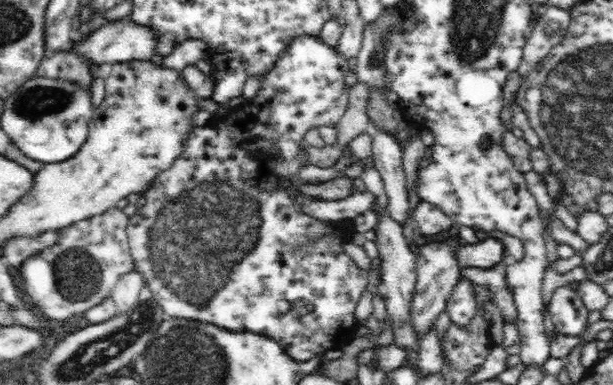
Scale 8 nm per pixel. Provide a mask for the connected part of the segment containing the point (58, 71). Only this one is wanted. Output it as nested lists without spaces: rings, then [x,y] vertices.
[[[59,51],[52,58],[43,58],[32,74],[32,77],[35,76],[49,80],[74,81],[86,89],[86,92],[91,92],[95,80],[88,63],[84,63],[75,54],[64,51]]]

